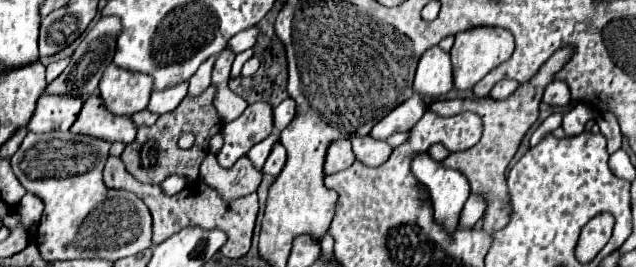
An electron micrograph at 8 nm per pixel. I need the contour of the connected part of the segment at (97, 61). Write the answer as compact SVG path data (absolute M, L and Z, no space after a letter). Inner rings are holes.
M113 16L101 18L91 30L87 30L83 42L77 46L77 50L75 50L69 66L63 70L63 74L47 86L47 94L71 94L71 96L83 96L83 98L91 96L97 90L105 68L113 60L117 34L121 34L121 20L113 18Z

